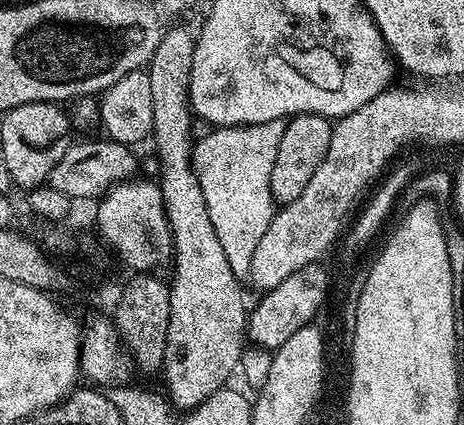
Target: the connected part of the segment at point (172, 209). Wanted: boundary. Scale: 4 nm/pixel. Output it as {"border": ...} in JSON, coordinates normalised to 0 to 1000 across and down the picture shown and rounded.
{"border":[[[362,61],[360,75],[347,87],[347,106],[338,106],[338,115],[330,125],[323,148],[317,151],[313,165],[321,181],[321,228],[325,231],[325,313],[330,320],[330,339],[334,336],[334,355],[343,362],[343,402],[338,428],[347,454],[351,456],[351,496],[360,504],[360,518],[369,525],[369,555],[373,558],[373,576],[377,579],[377,598],[373,602],[373,631],[377,640],[364,659],[364,682],[369,687],[369,715],[364,718],[364,784],[360,786],[360,809],[356,812],[356,840],[351,842],[351,861],[347,866],[347,885],[351,882],[351,901],[360,908],[356,922],[358,936],[364,941],[371,960],[409,962],[431,958],[442,941],[459,925],[468,925],[491,899],[489,892],[498,880],[509,880],[515,861],[515,845],[524,838],[528,824],[528,781],[532,774],[532,753],[537,748],[534,715],[524,715],[524,685],[519,678],[519,659],[502,642],[502,633],[494,633],[494,605],[485,605],[485,586],[476,586],[476,567],[468,567],[468,548],[459,539],[459,520],[450,520],[450,492],[442,482],[442,459],[433,454],[433,440],[420,414],[420,400],[412,393],[412,360],[416,353],[416,318],[412,327],[412,280],[416,282],[416,264],[412,256],[412,221],[407,219],[407,191],[412,188],[412,155],[416,153],[416,115],[420,113],[422,85],[416,73],[403,64]]]}

